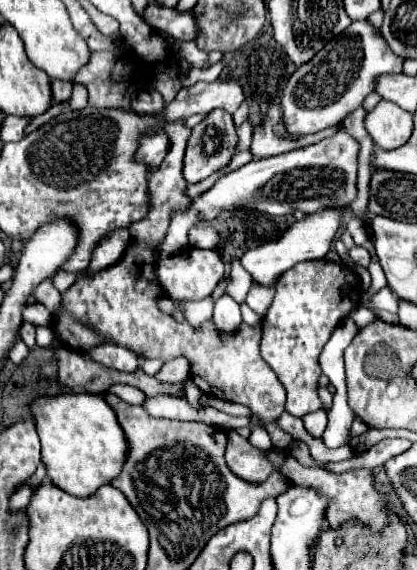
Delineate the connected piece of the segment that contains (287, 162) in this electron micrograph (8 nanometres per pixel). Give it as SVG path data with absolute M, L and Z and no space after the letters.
M339 131L337 135L315 145L277 157L255 159L237 171L231 171L209 191L193 199L185 213L175 213L165 239L155 249L157 259L181 253L187 247L189 227L203 221L213 221L221 209L257 209L267 215L287 215L293 211L303 211L309 215L323 209L347 209L357 197L357 151L357 141L345 131Z

